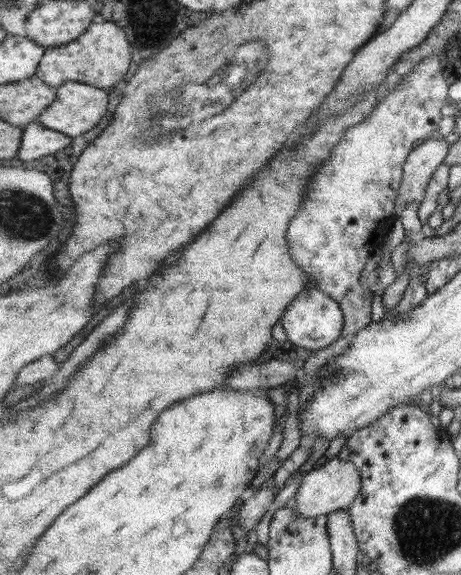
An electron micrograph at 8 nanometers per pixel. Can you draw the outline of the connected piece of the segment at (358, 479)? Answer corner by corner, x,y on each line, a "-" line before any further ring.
335,456
322,467
314,468
306,474
291,503
296,505
298,511
307,518
318,518
338,510
350,510
350,506
355,504
356,498
362,494
362,488
364,488
364,477
360,467
350,460
341,460

